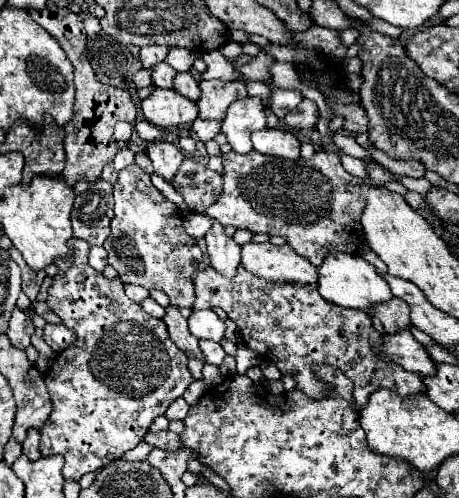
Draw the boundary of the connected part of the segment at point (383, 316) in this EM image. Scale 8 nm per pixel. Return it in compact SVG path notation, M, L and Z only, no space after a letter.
M393 298L387 304L379 304L373 312L375 312L373 316L377 316L383 322L385 334L395 334L395 332L405 330L405 328L411 326L409 306L399 298Z

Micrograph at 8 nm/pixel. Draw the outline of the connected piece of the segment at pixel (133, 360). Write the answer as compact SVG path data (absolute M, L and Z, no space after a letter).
M71 238L67 246L71 248L71 256L55 260L59 274L53 278L47 304L63 324L75 332L77 340L65 348L65 352L55 356L55 362L45 376L53 412L41 428L39 450L43 456L61 454L65 458L63 478L77 482L83 474L97 472L111 460L121 458L127 450L135 448L153 420L165 414L173 400L183 396L187 386L193 382L193 376L187 368L187 356L173 344L163 320L149 316L139 304L131 302L125 296L119 278L107 280L87 264L89 244L85 240Z

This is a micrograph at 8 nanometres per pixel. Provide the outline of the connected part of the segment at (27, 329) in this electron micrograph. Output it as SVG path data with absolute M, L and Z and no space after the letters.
M17 306L15 312L11 314L9 328L7 328L5 336L11 340L13 348L25 350L27 346L31 346L31 336L33 334L35 334L35 326L33 326L33 320L31 320L29 312L25 312Z

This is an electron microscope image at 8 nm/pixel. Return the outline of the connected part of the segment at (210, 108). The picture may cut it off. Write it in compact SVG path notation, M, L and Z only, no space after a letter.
M201 80L201 98L197 102L199 118L203 120L223 120L225 110L235 100L243 100L247 96L247 88L243 80Z

